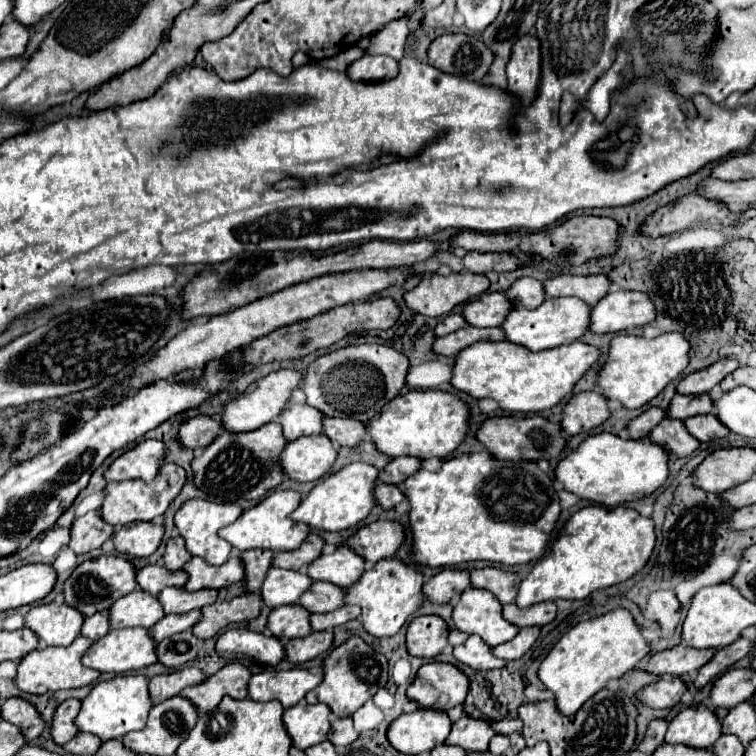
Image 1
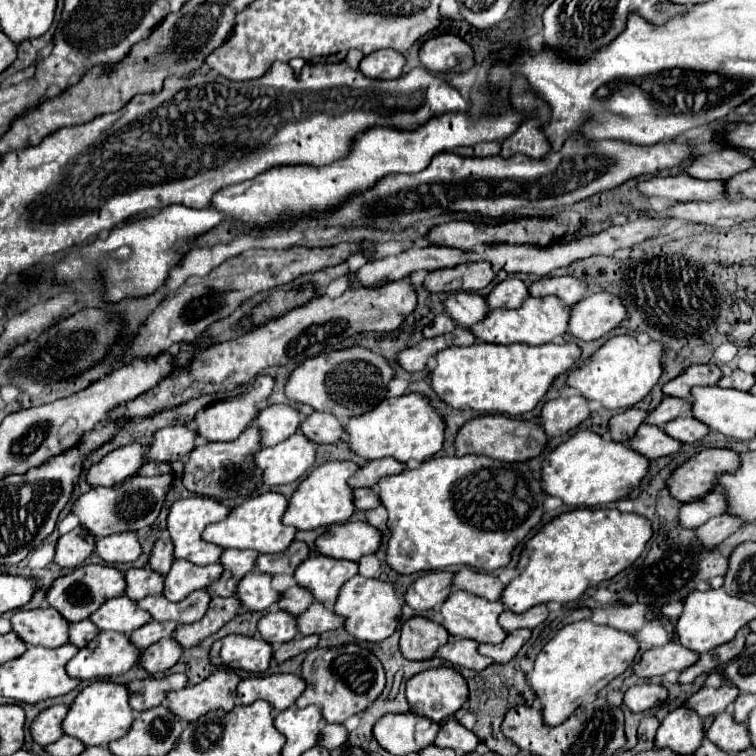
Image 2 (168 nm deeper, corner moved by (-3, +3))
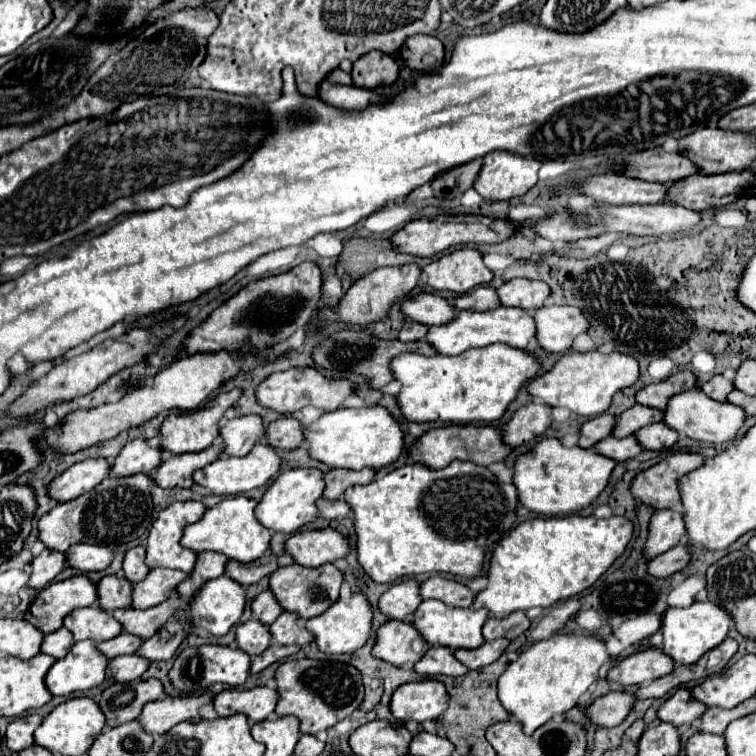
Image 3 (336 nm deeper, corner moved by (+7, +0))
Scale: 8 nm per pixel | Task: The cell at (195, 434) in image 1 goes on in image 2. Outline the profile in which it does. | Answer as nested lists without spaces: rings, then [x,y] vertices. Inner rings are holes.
[[[186,425],[158,429],[154,433],[152,445],[146,451],[146,457],[152,461],[166,461],[166,463],[172,463],[176,459],[186,461],[194,449],[196,437],[198,437],[196,429],[190,429]]]

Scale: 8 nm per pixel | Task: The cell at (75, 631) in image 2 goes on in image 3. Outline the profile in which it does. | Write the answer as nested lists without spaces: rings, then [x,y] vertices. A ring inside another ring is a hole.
[[[60,628],[60,630],[44,636],[44,642],[40,646],[40,652],[58,660],[58,658],[64,658],[68,654],[68,648],[72,644],[74,644],[72,642],[72,634],[66,628]]]

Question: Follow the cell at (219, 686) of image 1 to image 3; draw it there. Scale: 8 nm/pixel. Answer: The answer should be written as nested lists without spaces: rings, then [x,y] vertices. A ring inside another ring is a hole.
[[[210,694],[202,696],[176,696],[176,698],[162,698],[156,702],[144,704],[138,722],[144,732],[148,734],[164,734],[172,726],[188,720],[188,722],[198,722],[198,710],[200,706],[212,702]]]

